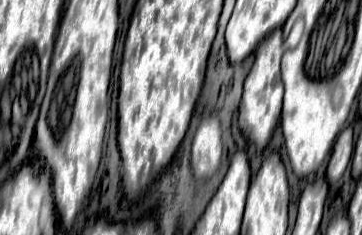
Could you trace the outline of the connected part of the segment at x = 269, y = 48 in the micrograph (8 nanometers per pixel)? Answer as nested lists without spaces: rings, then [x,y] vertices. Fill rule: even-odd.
[[[274,29],[256,49],[256,61],[246,77],[244,83],[244,95],[240,101],[240,127],[246,133],[246,137],[258,147],[264,149],[272,137],[272,131],[280,119],[282,109],[282,81],[280,81],[280,57],[284,53],[284,39],[282,29]]]

